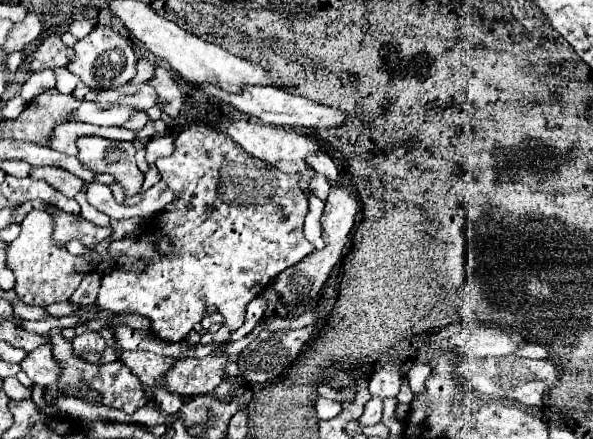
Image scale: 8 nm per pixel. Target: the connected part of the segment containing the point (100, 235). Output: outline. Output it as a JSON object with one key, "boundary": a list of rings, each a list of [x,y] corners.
{"boundary":[[[53,206],[51,210],[51,216],[53,216],[53,240],[55,244],[61,244],[61,246],[67,246],[67,242],[71,240],[79,240],[81,244],[85,244],[87,248],[91,246],[97,246],[99,242],[107,240],[113,230],[111,226],[95,226],[93,222],[85,220],[83,216],[71,216],[71,214],[65,214],[61,210],[57,210]]]}

